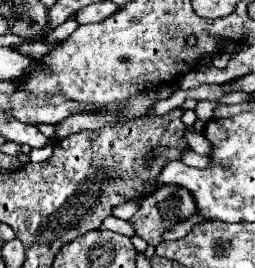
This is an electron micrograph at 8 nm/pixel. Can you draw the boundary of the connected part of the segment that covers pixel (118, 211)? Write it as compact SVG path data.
M128 201L115 207L112 215L123 220L129 220L138 211L138 209L139 204L137 202Z

